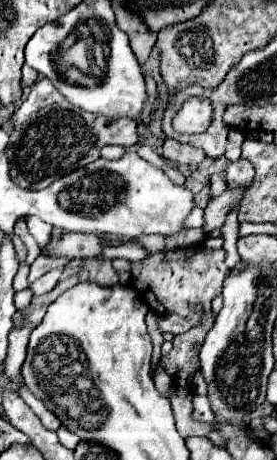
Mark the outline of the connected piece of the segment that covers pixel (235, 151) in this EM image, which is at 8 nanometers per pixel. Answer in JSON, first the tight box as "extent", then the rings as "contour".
{"extent":[225,128,245,160],"contour":[[[229,128],[229,138],[227,138],[227,150],[225,150],[225,158],[239,160],[241,158],[241,144],[245,140],[245,134],[237,128]]]}

